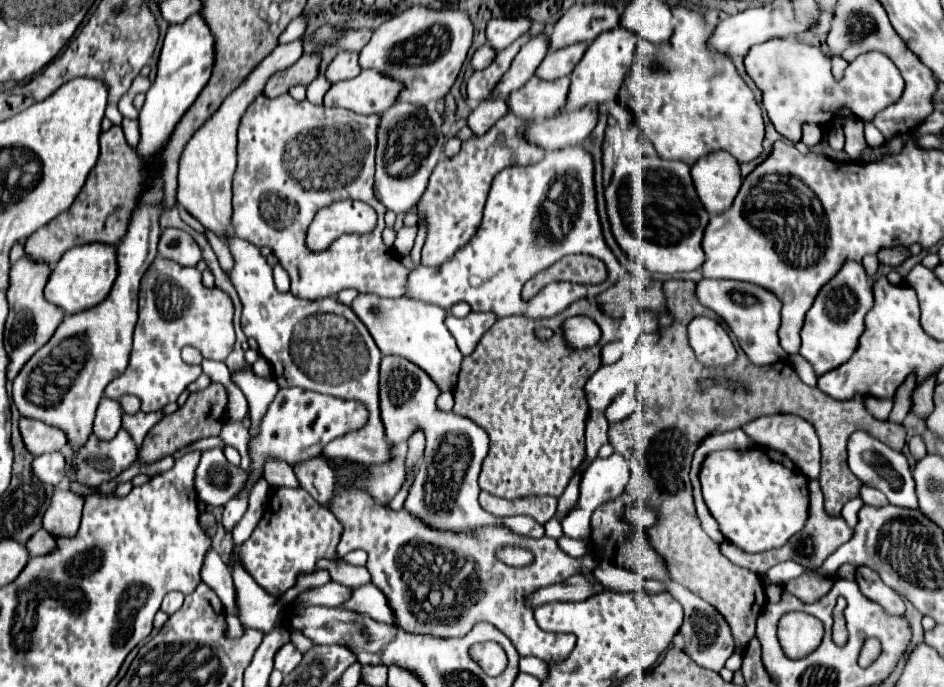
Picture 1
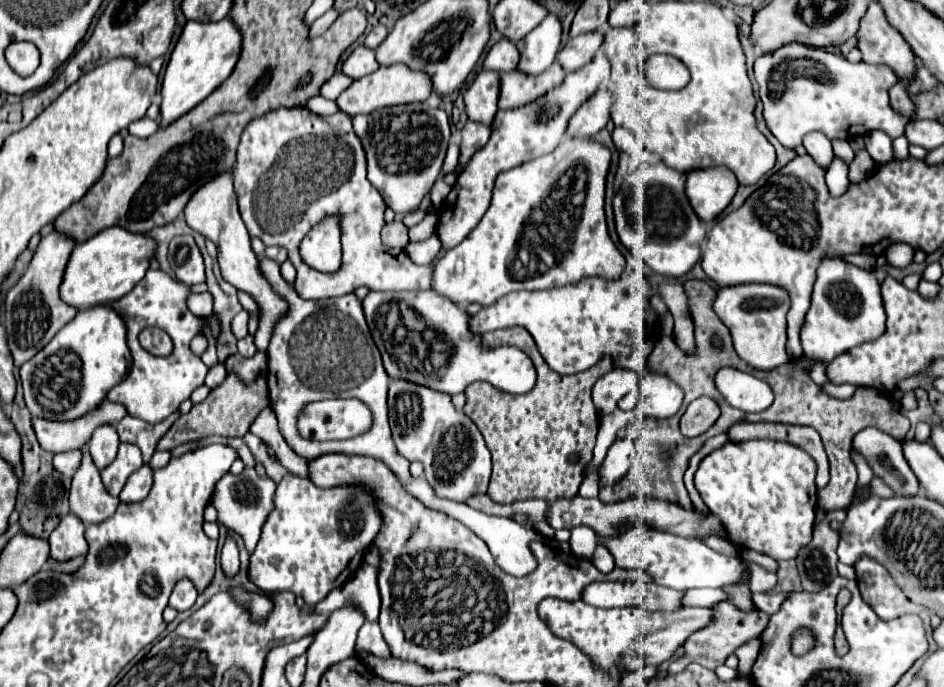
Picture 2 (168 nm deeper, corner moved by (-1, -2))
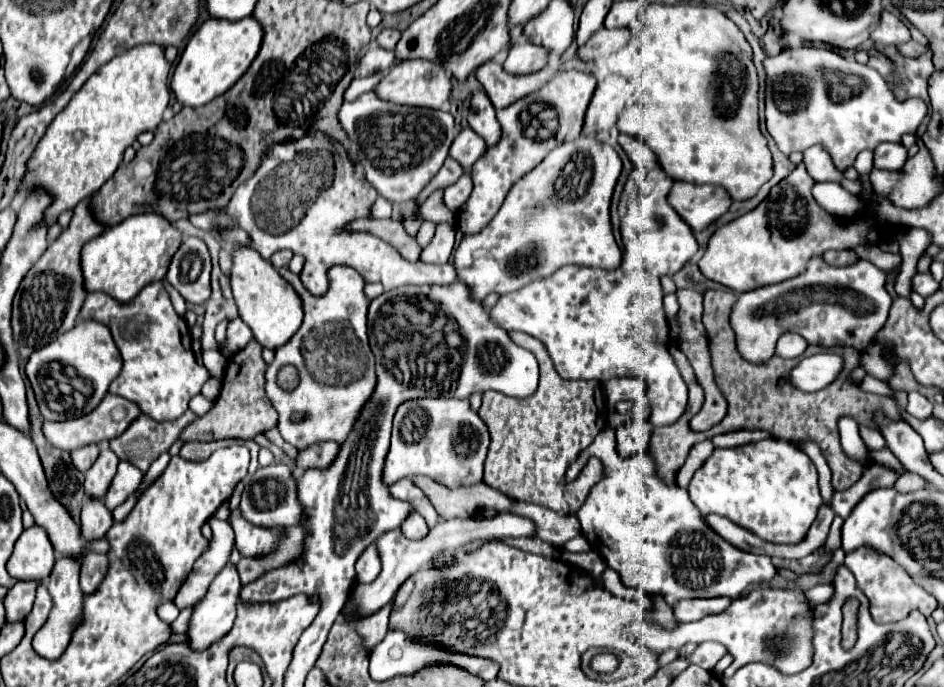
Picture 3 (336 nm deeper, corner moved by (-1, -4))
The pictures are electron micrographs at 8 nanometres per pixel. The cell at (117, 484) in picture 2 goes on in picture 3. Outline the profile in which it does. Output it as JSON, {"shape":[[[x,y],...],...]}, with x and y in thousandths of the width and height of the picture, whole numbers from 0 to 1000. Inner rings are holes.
{"shape":[[[129,670],[125,675],[125,687],[123,687],[117,710],[110,719],[110,734],[117,742],[121,742],[146,710],[148,699],[150,699],[150,687],[146,687],[146,681],[142,681],[142,675],[133,675],[133,670]]]}

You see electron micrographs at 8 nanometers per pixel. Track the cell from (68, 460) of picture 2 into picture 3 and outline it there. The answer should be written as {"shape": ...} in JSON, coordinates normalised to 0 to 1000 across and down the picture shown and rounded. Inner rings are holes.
{"shape":[[[93,646],[93,649],[89,649],[89,652],[83,652],[83,655],[74,658],[76,675],[78,675],[78,681],[83,681],[85,687],[91,687],[91,684],[100,675],[102,664],[104,664],[104,649],[102,649],[102,646]]]}

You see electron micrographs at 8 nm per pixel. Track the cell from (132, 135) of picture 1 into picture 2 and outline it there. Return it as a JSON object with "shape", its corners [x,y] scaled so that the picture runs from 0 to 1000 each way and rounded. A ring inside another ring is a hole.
{"shape":[[[150,172],[150,175],[144,175],[136,183],[136,192],[140,198],[148,198],[148,201],[155,201],[155,198],[161,198],[163,192],[167,189],[167,180],[159,172]]]}

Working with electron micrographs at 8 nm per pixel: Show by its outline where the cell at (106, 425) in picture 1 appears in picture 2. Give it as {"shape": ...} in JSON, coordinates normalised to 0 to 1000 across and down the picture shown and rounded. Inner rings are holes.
{"shape":[[[108,620],[104,623],[95,643],[93,643],[93,658],[97,664],[97,672],[104,684],[108,684],[110,678],[119,675],[123,661],[125,661],[125,649],[127,649],[127,640],[125,640],[125,632],[121,626],[121,620]]]}

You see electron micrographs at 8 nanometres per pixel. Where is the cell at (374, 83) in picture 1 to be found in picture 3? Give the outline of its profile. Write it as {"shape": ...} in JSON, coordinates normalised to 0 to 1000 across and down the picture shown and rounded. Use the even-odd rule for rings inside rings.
{"shape":[[[430,87],[413,99],[405,116],[396,125],[396,134],[403,146],[428,151],[428,154],[449,154],[449,157],[468,157],[477,143],[477,111],[466,93],[456,87]]]}

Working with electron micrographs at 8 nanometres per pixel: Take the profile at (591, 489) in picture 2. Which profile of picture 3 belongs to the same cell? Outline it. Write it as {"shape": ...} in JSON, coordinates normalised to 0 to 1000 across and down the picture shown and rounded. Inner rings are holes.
{"shape":[[[648,623],[638,626],[625,652],[627,661],[638,670],[640,687],[638,699],[629,705],[629,713],[625,713],[621,734],[612,742],[610,751],[625,798],[633,803],[640,818],[657,836],[661,853],[676,856],[682,865],[701,865],[703,873],[712,882],[722,870],[782,870],[794,850],[811,850],[822,838],[822,827],[814,809],[801,809],[782,801],[765,786],[758,774],[754,774],[746,763],[739,739],[729,725],[729,716],[720,707],[706,707],[697,696],[693,670],[686,658],[678,658],[669,667],[657,667],[653,661],[653,638]]]}

